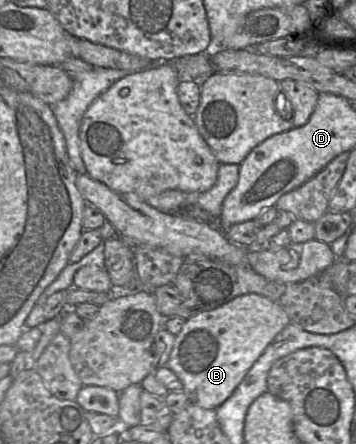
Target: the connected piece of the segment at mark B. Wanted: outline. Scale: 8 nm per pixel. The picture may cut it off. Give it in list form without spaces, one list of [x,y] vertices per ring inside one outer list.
[[[254,293],[237,296],[218,308],[186,319],[175,336],[164,366],[179,378],[190,402],[216,410],[232,395],[262,352],[289,323],[290,319],[278,301]]]

